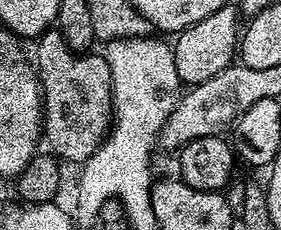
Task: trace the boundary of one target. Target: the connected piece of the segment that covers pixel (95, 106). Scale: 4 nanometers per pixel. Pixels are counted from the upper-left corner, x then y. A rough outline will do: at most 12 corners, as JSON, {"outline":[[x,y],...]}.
{"outline":[[35,38],[43,140],[83,163],[113,126],[107,59]]}

